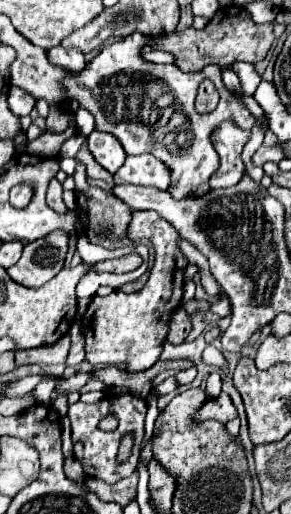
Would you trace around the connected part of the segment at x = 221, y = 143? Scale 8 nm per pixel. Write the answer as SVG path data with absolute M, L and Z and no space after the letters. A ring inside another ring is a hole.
M223 121L219 129L212 133L211 140L219 157L221 157L221 167L219 171L211 177L211 187L231 187L241 181L245 175L245 165L241 161L241 151L245 143L249 141L251 131L239 129L233 121Z

